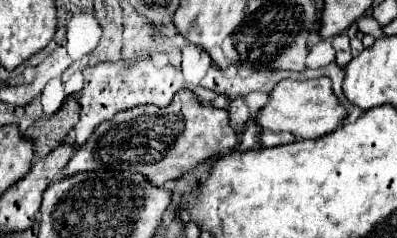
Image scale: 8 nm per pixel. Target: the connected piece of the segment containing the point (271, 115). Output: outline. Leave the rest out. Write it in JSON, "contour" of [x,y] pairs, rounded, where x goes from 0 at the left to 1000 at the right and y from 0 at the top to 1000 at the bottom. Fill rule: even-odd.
{"contour":[[[829,324],[773,340],[713,332],[693,357],[678,433],[652,466],[652,525],[662,525],[668,550],[723,550],[758,584],[798,584],[864,525],[869,492],[874,466],[844,408]]]}

